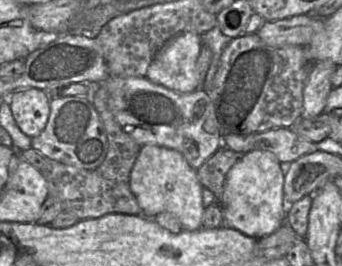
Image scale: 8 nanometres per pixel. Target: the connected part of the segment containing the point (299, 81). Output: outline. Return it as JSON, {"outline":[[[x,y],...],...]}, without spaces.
{"outline":[[[257,33],[233,38],[224,48],[209,95],[222,138],[228,133],[256,134],[291,128],[303,119],[303,91],[313,60],[307,47],[266,44]]]}

